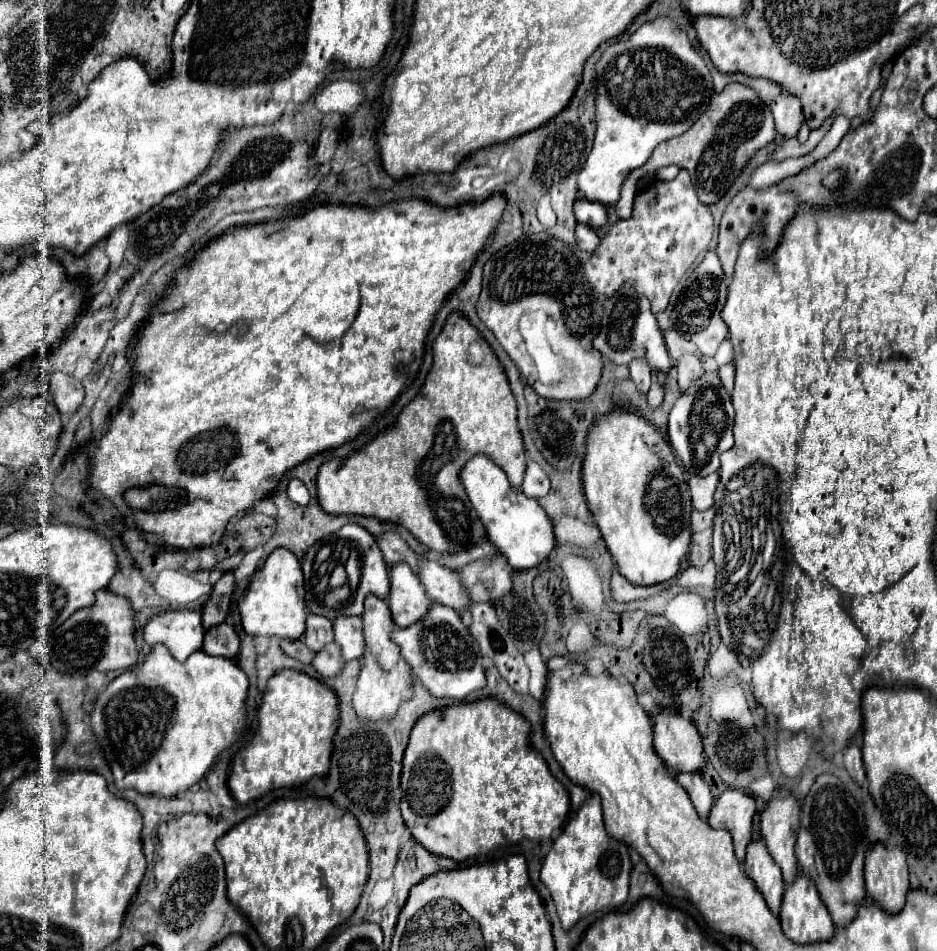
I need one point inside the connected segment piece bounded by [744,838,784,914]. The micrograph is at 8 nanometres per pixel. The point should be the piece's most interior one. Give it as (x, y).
(759, 865)

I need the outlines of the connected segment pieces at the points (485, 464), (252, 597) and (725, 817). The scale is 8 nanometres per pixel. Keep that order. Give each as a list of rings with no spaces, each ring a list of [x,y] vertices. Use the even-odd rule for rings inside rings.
[[[476,454],[464,464],[464,468],[460,470],[460,482],[486,530],[488,540],[498,548],[498,552],[514,570],[534,568],[548,558],[548,554],[556,546],[552,520],[548,518],[548,514],[544,514],[542,506],[536,500],[524,496],[520,490],[516,492],[516,488],[510,486],[504,470],[500,470],[486,454]]]
[[[276,548],[262,568],[250,580],[244,596],[238,600],[238,612],[246,634],[254,636],[278,636],[296,640],[304,634],[306,606],[304,606],[304,576],[300,574],[300,562],[286,548]]]
[[[726,790],[708,814],[708,824],[712,828],[724,828],[732,834],[734,854],[742,862],[744,860],[744,846],[752,836],[752,816],[756,812],[754,798],[740,790]]]

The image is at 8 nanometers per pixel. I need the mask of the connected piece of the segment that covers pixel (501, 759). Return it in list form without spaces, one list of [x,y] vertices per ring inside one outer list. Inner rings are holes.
[[[484,698],[424,714],[412,728],[400,778],[400,812],[414,840],[432,854],[462,862],[520,840],[550,838],[554,830],[562,828],[570,806],[568,792],[550,774],[544,758],[528,746],[528,732],[530,724],[496,698]],[[444,782],[450,786],[450,798],[446,804]]]

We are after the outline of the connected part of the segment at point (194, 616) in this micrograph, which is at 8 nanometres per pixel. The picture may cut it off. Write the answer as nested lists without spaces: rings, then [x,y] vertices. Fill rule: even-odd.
[[[176,610],[152,616],[144,626],[144,640],[154,644],[164,644],[172,658],[184,662],[192,652],[200,650],[204,638],[204,628],[200,626],[200,612],[196,610]]]

